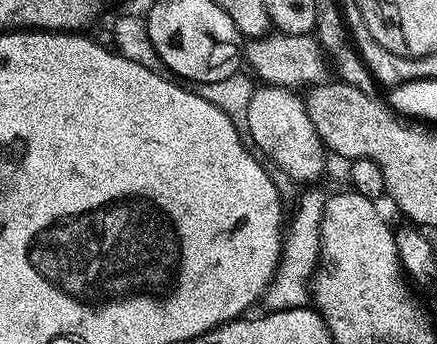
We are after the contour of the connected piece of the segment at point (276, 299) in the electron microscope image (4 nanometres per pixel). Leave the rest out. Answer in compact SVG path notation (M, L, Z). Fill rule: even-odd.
M317 187L306 188L309 190L302 195L301 206L293 217L293 234L284 238L278 273L263 298L268 310L299 309L310 302L311 286L314 284L321 259L321 220L325 215L327 202L326 194L323 195L313 188Z

